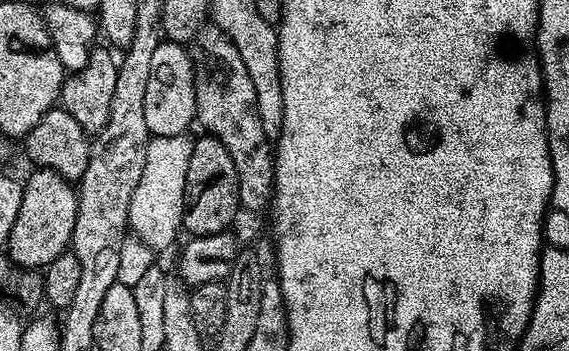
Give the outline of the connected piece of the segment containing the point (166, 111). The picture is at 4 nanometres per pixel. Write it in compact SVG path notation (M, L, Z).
M161 41L150 62L149 83L145 90L145 120L152 136L184 134L195 117L195 67L188 48L182 43Z

